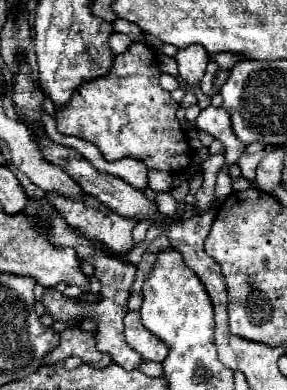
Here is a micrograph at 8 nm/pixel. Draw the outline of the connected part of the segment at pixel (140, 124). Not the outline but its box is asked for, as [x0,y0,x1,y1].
[55,42,193,172]

